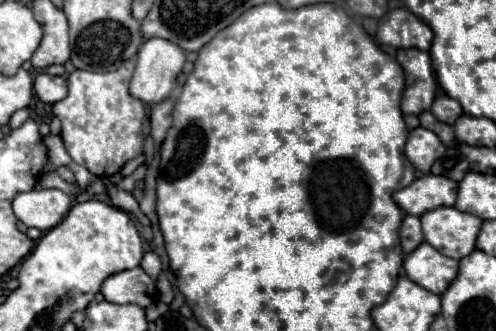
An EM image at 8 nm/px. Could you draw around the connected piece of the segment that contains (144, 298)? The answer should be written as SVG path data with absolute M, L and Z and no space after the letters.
M131 268L109 276L101 286L101 294L113 304L139 304L147 308L157 300L157 286L141 268Z

